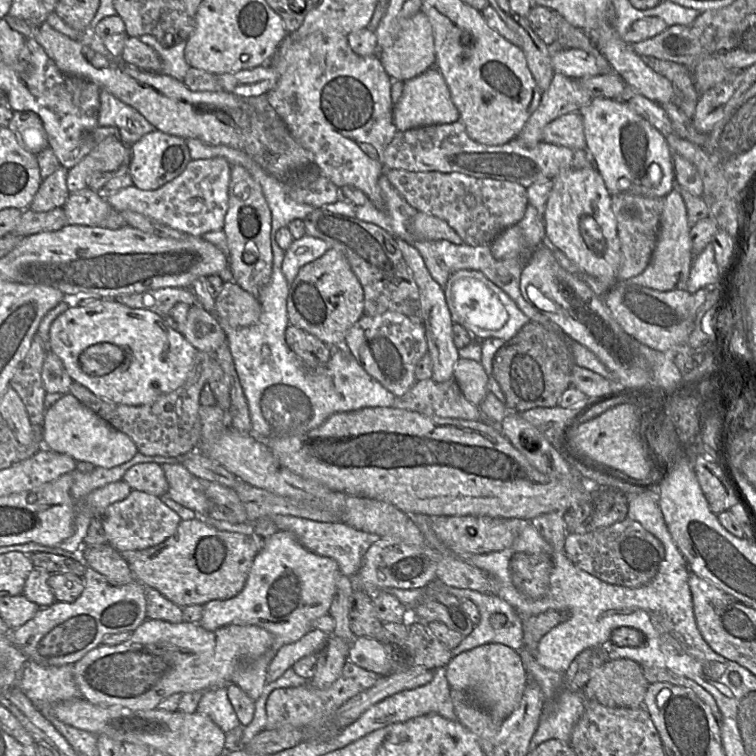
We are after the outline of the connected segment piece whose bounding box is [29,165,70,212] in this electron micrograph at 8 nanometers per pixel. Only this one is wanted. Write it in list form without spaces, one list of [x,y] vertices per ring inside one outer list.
[[[59,167],[42,180],[29,208],[35,212],[47,212],[57,207],[62,207],[70,192],[67,189],[67,170]]]

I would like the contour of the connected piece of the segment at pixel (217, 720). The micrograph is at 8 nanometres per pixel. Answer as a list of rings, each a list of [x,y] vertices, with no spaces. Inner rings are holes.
[[[227,687],[204,691],[196,712],[208,716],[225,733],[241,725],[228,699]]]

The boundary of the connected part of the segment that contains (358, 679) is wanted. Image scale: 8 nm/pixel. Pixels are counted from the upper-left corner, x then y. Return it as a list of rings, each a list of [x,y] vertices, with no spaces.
[[[346,661],[341,675],[326,689],[317,689],[309,681],[298,687],[275,689],[266,701],[266,730],[284,727],[315,727],[317,732],[325,723],[331,721],[339,707],[355,695],[373,687],[381,678],[379,674],[365,670],[356,664]]]

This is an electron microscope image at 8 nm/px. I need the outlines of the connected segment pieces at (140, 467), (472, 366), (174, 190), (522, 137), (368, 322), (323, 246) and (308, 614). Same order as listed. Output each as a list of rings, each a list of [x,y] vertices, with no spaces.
[[[154,462],[133,465],[124,473],[122,480],[132,490],[159,497],[166,496],[169,487],[162,466]]]
[[[460,358],[454,365],[453,379],[465,398],[479,407],[488,392],[488,375],[480,362]]]
[[[223,157],[191,160],[179,176],[156,190],[141,190],[132,185],[103,195],[116,212],[133,211],[189,236],[202,237],[208,232],[223,230],[231,168]]]
[[[557,72],[553,74],[537,109],[516,137],[522,144],[532,147],[542,142],[542,130],[548,123],[564,114],[577,113],[590,102],[591,95],[580,86],[578,80]]]
[[[386,312],[377,316],[364,314],[346,333],[344,347],[348,348],[370,376],[396,397],[404,395],[417,382],[416,365],[428,351],[423,325],[398,312]]]
[[[305,235],[294,240],[286,250],[282,263],[282,272],[288,284],[293,282],[301,267],[318,259],[328,249],[329,245],[319,238]]]
[[[277,530],[269,538],[265,547],[257,552],[242,591],[232,598],[211,600],[203,605],[203,615],[199,623],[207,630],[215,630],[232,624],[253,624],[266,629],[273,635],[271,649],[262,656],[241,665],[232,675],[232,683],[237,684],[251,699],[256,701],[267,683],[268,667],[276,652],[282,646],[302,638],[313,629],[313,622],[316,619],[328,614],[340,575],[342,574],[335,560],[309,551],[290,532]]]

